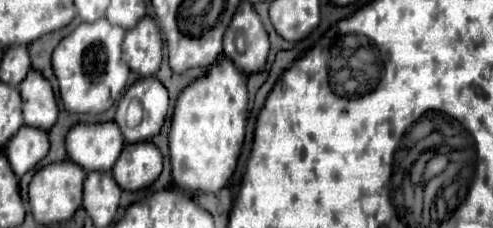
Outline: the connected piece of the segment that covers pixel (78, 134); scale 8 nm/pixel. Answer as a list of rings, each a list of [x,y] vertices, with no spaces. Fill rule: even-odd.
[[[113,120],[79,122],[67,134],[67,156],[85,170],[111,170],[123,144],[123,134]]]

